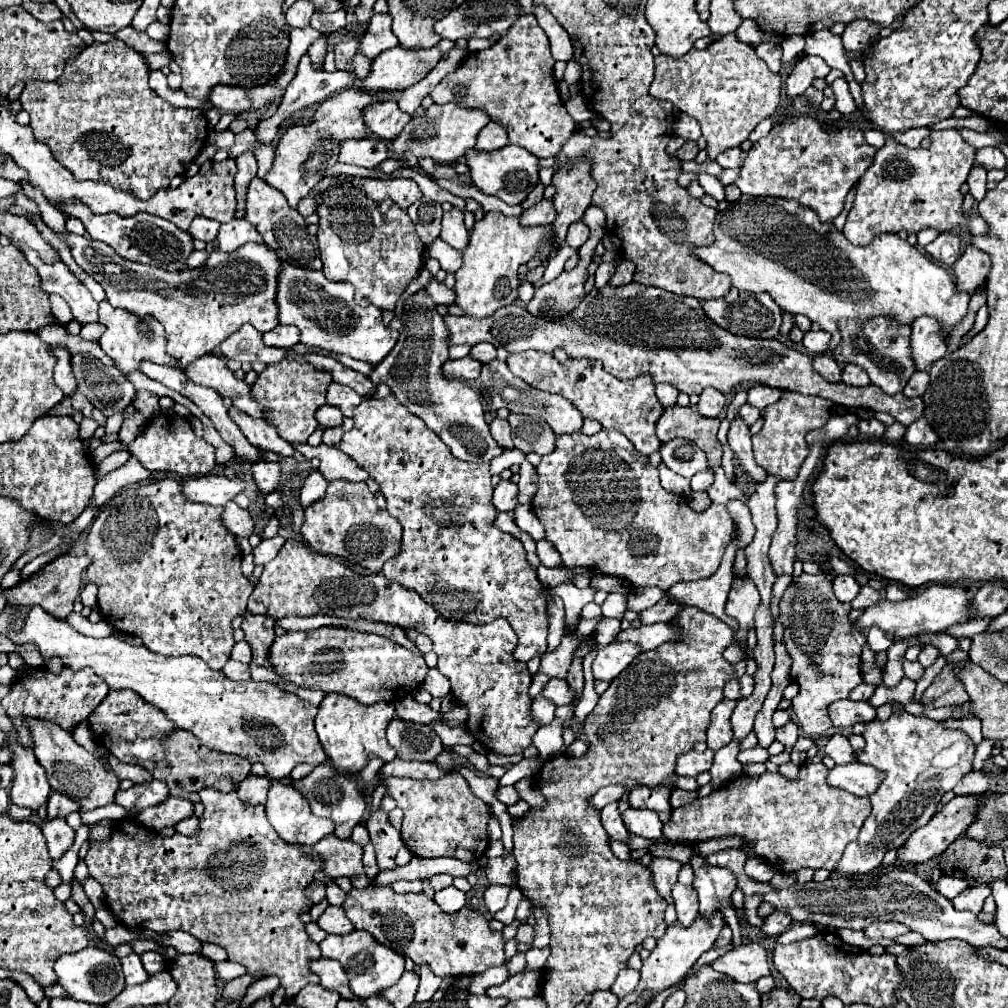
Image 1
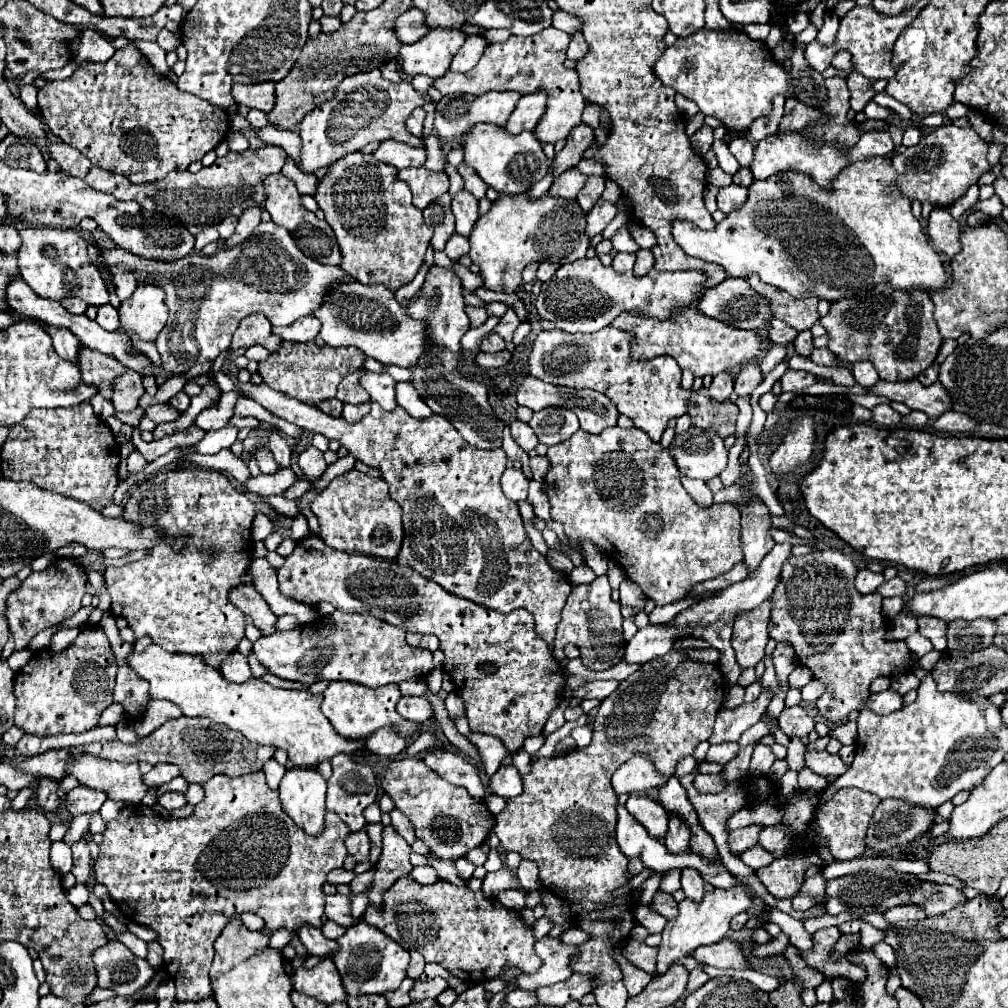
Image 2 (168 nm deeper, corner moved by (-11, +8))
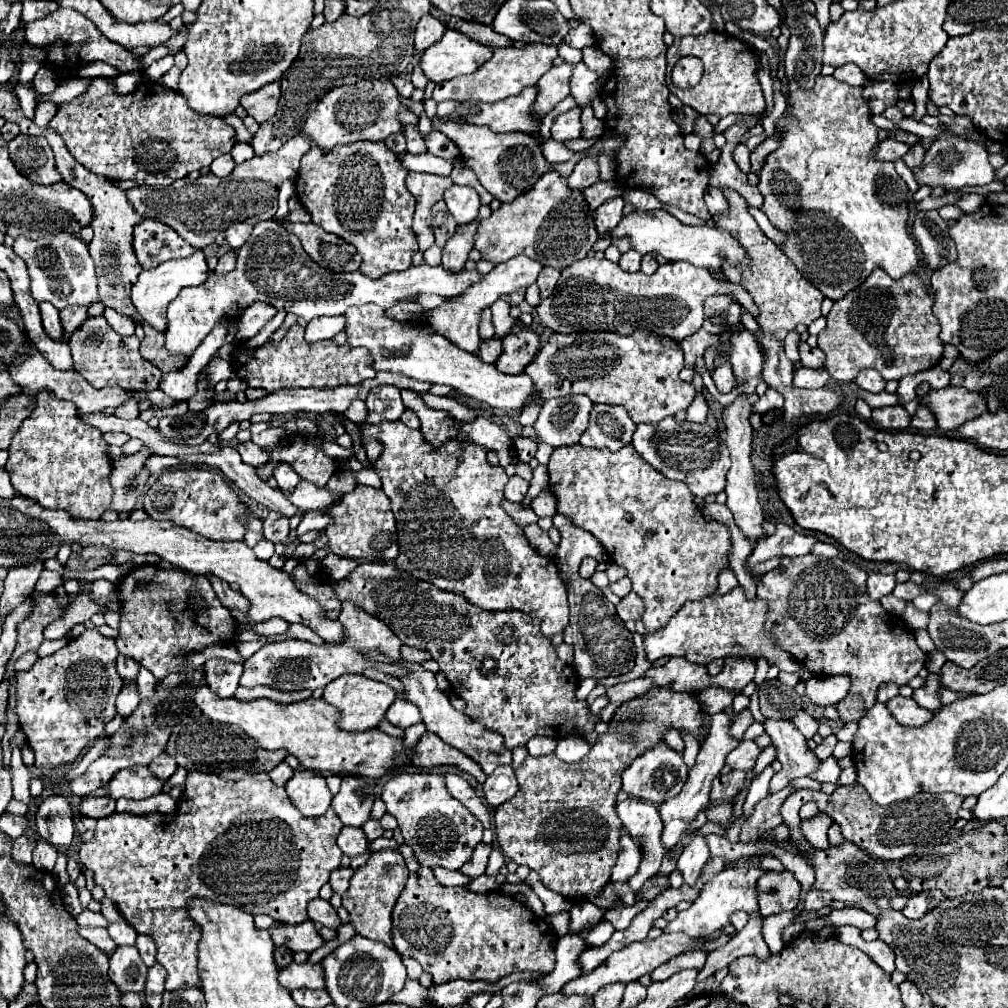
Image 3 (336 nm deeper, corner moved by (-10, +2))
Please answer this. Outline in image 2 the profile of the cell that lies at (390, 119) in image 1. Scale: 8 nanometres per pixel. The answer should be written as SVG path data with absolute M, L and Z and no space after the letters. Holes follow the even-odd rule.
M416 108L416 110L408 116L408 120L406 120L408 132L414 134L414 136L422 136L422 122L424 122L424 118L426 118L426 112L424 112L422 108Z

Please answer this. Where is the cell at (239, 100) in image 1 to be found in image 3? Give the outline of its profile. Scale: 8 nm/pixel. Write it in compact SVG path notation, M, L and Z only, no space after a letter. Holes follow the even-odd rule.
M279 80L277 82L271 82L251 94L245 94L241 98L241 106L247 110L249 116L253 116L259 124L267 122L275 112L277 112L277 106L279 106Z

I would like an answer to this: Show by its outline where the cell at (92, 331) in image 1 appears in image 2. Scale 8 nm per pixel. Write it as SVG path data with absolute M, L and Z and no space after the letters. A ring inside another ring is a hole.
M106 304L102 308L98 308L98 316L96 322L106 328L106 330L118 330L120 328L120 320L118 320L118 312L112 304Z

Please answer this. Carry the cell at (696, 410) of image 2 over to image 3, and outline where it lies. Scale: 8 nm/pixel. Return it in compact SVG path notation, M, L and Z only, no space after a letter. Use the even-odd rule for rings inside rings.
M769 388L767 392L765 392L765 396L761 396L759 400L757 400L757 404L752 406L751 411L753 413L764 414L773 409L781 409L783 407L783 398L781 398L781 394L777 394L777 390L773 390L773 388Z

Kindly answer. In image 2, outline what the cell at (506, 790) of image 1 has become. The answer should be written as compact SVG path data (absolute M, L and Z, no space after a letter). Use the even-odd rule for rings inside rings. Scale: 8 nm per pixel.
M508 766L508 768L498 768L498 772L490 778L490 788L494 790L494 794L502 798L516 798L522 794L524 784L518 770L514 766Z

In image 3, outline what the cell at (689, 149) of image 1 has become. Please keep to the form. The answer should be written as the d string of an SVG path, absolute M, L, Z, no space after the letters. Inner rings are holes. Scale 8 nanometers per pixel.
M699 116L697 120L695 120L695 128L693 128L693 132L699 136L699 138L711 138L713 134L713 126L707 122L707 118L705 116Z

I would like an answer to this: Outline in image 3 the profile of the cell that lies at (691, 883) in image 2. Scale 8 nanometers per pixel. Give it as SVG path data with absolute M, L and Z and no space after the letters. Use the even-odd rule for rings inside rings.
M693 836L677 860L677 868L681 870L683 880L687 884L695 884L701 874L701 868L707 864L709 858L711 858L711 854L709 854L709 846L707 846L707 838Z

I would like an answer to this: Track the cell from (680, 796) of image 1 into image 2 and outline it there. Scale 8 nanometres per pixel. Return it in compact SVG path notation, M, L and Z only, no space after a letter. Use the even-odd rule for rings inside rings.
M698 774L696 778L694 778L694 788L698 790L698 792L702 792L702 794L716 794L716 792L720 792L720 790L724 790L724 786L726 786L726 782L724 782L724 778L720 776L720 774L714 774L714 776L706 776L706 774Z

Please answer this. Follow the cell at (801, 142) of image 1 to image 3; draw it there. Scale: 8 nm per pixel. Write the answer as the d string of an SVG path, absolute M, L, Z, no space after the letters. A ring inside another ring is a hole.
M887 138L885 142L881 142L881 144L875 148L875 158L877 158L877 160L895 162L897 158L903 158L909 148L911 148L911 146L907 146L905 142L899 142L899 140L895 140L895 138Z

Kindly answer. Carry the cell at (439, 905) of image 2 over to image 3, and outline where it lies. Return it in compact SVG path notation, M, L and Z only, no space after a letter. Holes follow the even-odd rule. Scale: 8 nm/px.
M419 868L417 872L411 872L409 874L409 880L407 880L407 886L403 890L403 894L399 896L397 904L395 904L395 910L393 910L393 944L395 944L395 950L401 954L401 956L409 956L413 960L417 960L425 972L429 972L433 976L433 982L435 984L441 984L441 982L453 982L453 980L485 980L485 982L497 982L513 972L543 972L543 974L549 974L555 966L555 946L557 946L557 934L555 930L543 920L539 918L537 914L533 914L517 896L509 896L509 894L501 894L499 890L489 890L485 894L477 894L477 892L471 892L467 888L445 888L437 882L433 870L429 868Z

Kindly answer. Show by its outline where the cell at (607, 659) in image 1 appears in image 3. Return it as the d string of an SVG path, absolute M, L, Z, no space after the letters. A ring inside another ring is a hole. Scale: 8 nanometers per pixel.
M735 586L727 594L719 596L717 592L705 596L695 602L687 602L669 622L665 628L657 630L655 634L645 634L645 650L649 662L655 662L663 656L681 656L689 662L707 666L711 660L717 658L765 658L769 664L775 664L779 670L797 672L799 664L793 656L777 646L777 638L765 628L767 620L767 604L761 598L747 598L745 588Z

